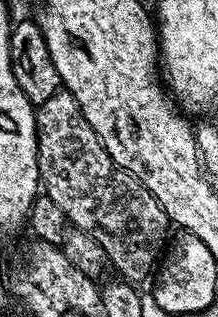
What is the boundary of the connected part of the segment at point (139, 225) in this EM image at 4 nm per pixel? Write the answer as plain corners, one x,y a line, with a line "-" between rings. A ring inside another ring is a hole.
56,91
50,101
39,103
35,112
36,156
43,194
49,195
58,204
58,209
66,213
72,227
81,227
83,231
90,233
90,237
94,237
96,244
104,250
105,260
111,266
113,263
124,274
121,276
127,282
140,285
148,274
153,274
170,235
170,220
162,205
131,173
123,171
110,157
110,153
106,153
98,133
90,129
90,121
82,117
78,101
74,101
68,91

